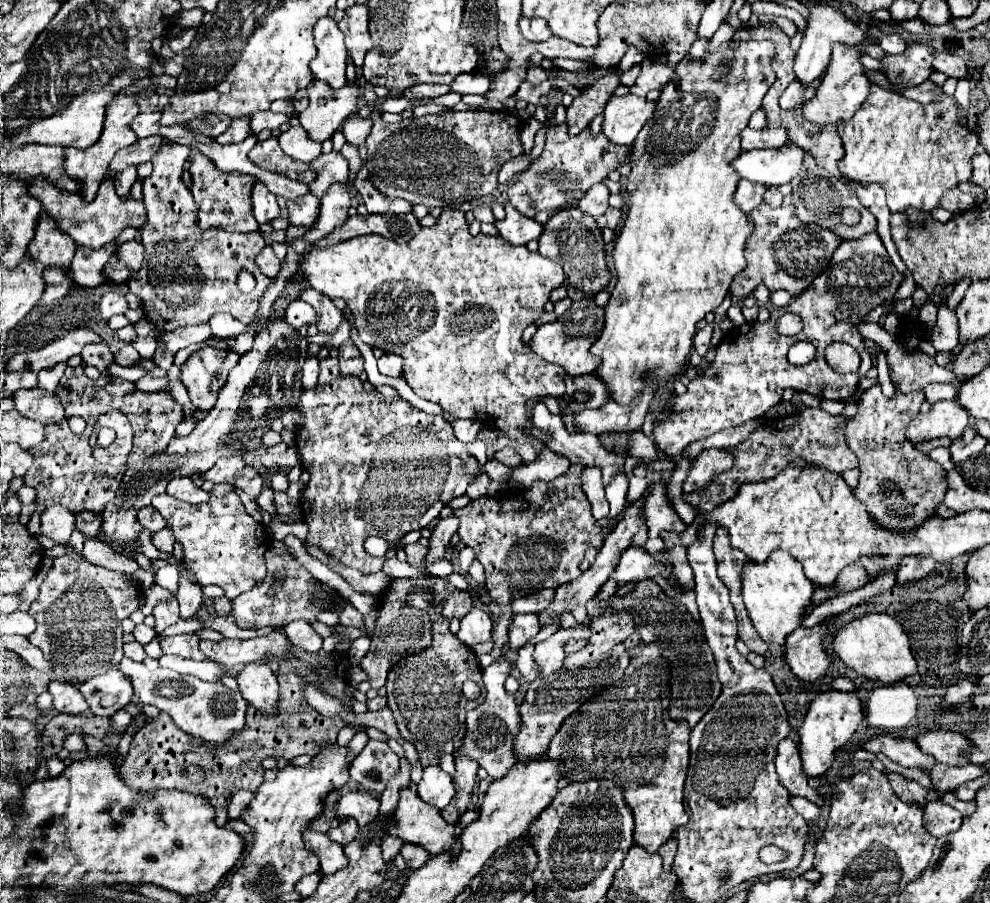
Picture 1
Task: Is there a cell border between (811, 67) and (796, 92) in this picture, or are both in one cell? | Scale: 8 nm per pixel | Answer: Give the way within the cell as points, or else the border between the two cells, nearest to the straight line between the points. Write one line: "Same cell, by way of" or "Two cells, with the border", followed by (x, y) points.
Two cells, with the border (797, 79), (800, 82), (803, 82), (804, 84), (808, 85), (811, 84), (817, 77), (819, 77), (819, 75), (823, 71), (826, 71)

